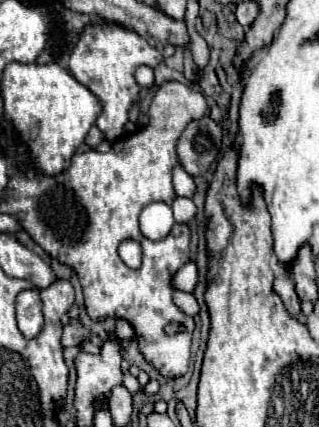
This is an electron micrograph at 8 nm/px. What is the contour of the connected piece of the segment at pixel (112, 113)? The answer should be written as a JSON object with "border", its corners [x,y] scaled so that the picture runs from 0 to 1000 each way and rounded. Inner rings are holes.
{"border":[[[367,56],[335,61],[279,61],[266,66],[254,94],[223,122],[210,164],[254,192],[260,201],[279,201],[292,220],[304,220],[317,239],[317,267],[298,281],[298,295],[329,314],[329,328],[361,333],[386,319],[386,300],[404,286],[404,258],[436,234],[436,201],[423,187],[429,155],[467,155],[486,159],[511,141],[505,122],[480,108],[467,108],[442,84],[429,84],[411,70],[392,70]]]}

